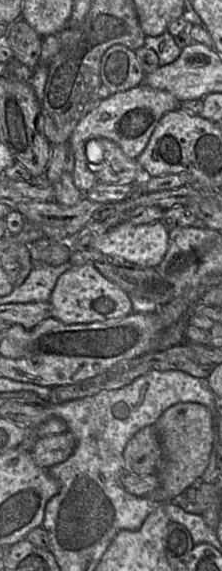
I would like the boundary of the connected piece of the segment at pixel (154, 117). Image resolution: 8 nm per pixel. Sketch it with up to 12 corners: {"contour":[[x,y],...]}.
{"contour":[[140,84],[87,113],[68,142],[75,186],[98,183],[88,142],[144,151],[158,122],[180,107],[171,93]]}

